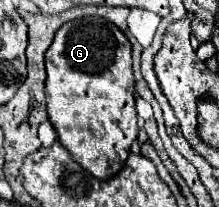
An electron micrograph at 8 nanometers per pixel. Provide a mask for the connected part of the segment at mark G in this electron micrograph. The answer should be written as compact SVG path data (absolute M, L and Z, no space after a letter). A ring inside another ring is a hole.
M101 17L75 19L55 33L51 47L45 53L47 67L47 113L61 145L71 157L93 177L109 179L121 171L129 157L131 143L137 139L137 111L135 111L135 79L131 71L131 43L121 29Z

